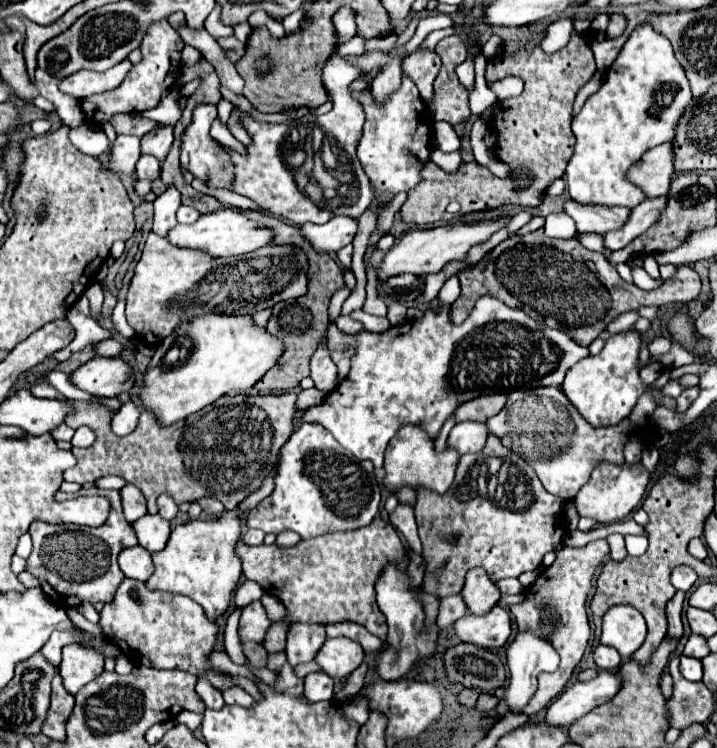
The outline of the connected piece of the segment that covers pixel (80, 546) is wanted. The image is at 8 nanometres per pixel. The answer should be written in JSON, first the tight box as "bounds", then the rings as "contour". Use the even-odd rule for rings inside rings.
{"bounds":[26,486,138,608],"contour":[[[84,486],[82,496],[110,498],[110,518],[102,526],[98,528],[74,526],[74,524],[54,526],[42,520],[34,520],[30,524],[30,536],[34,548],[26,560],[26,572],[36,576],[46,596],[62,608],[76,608],[82,602],[92,602],[92,604],[110,602],[114,590],[124,578],[116,558],[124,548],[138,544],[136,534],[130,528],[130,522],[126,522],[126,518],[122,516],[118,490],[100,490],[96,486]]]}

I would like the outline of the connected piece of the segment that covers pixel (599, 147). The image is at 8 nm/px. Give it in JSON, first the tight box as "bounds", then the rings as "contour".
{"bounds":[566,24,690,208],"contour":[[[638,24],[604,74],[598,92],[588,96],[584,108],[572,120],[576,146],[566,168],[570,198],[598,206],[634,208],[642,204],[646,194],[630,184],[626,170],[648,148],[674,138],[690,100],[690,82],[674,56],[670,40],[654,30],[652,24]]]}

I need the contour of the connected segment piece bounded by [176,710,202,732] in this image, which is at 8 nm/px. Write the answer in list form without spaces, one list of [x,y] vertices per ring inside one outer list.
[[[184,710],[184,712],[180,712],[178,716],[176,716],[176,722],[180,722],[180,724],[186,724],[192,732],[200,726],[200,718],[202,718],[202,714],[196,714],[196,712],[188,712],[188,710]]]

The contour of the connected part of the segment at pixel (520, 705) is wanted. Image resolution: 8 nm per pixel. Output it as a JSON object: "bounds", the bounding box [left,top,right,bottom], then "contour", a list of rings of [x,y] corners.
{"bounds":[494,632,560,714],"contour":[[[528,632],[528,634],[518,634],[518,636],[514,638],[514,642],[508,646],[510,682],[508,682],[506,688],[504,688],[504,686],[498,688],[498,690],[494,692],[494,696],[500,698],[500,700],[504,700],[506,706],[508,706],[508,710],[510,710],[512,714],[520,714],[520,712],[526,708],[526,704],[530,702],[530,698],[534,696],[534,692],[536,692],[536,676],[538,676],[542,670],[554,672],[554,670],[558,668],[558,662],[560,662],[560,658],[558,658],[558,654],[556,654],[556,650],[552,648],[550,642],[546,642],[544,638],[534,636],[532,632]]]}

